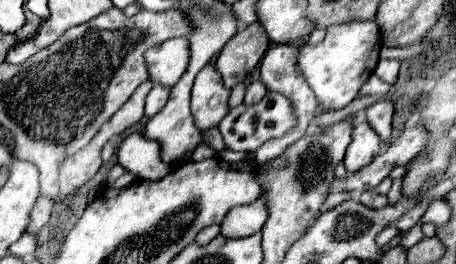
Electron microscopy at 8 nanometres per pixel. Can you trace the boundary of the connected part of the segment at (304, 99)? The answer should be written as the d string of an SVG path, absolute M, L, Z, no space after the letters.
M274 44L274 46L268 48L268 52L266 52L262 64L260 64L260 80L268 86L268 90L272 90L272 92L282 92L282 94L294 104L294 108L296 108L297 125L283 137L267 141L254 152L254 161L258 165L282 154L290 144L306 134L306 126L308 126L316 116L320 116L320 114L326 112L324 108L320 108L320 104L318 104L314 92L308 88L308 84L304 84L304 76L300 76L300 68L296 68L296 56L298 56L298 48L294 48L294 46L290 46L290 44Z

